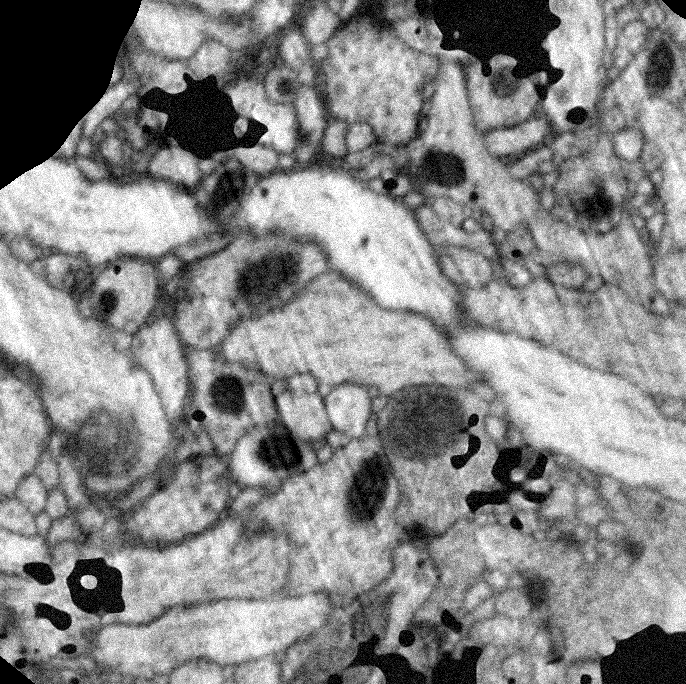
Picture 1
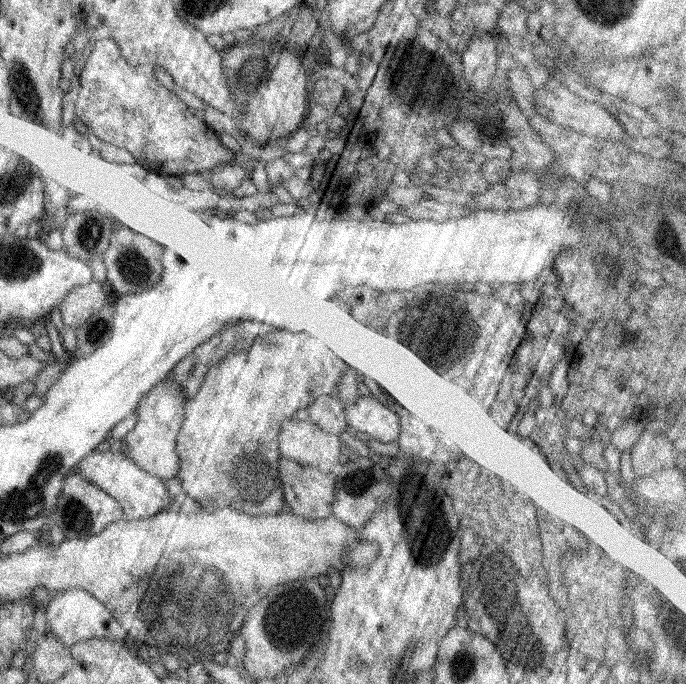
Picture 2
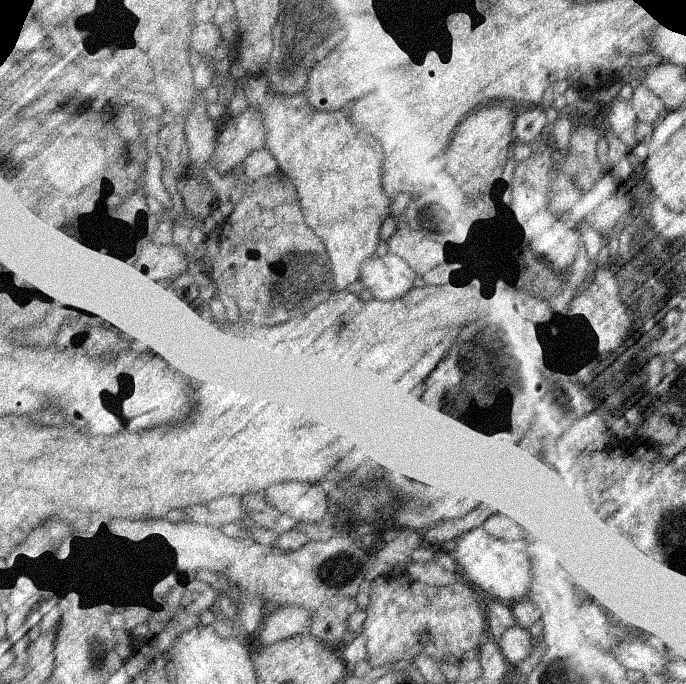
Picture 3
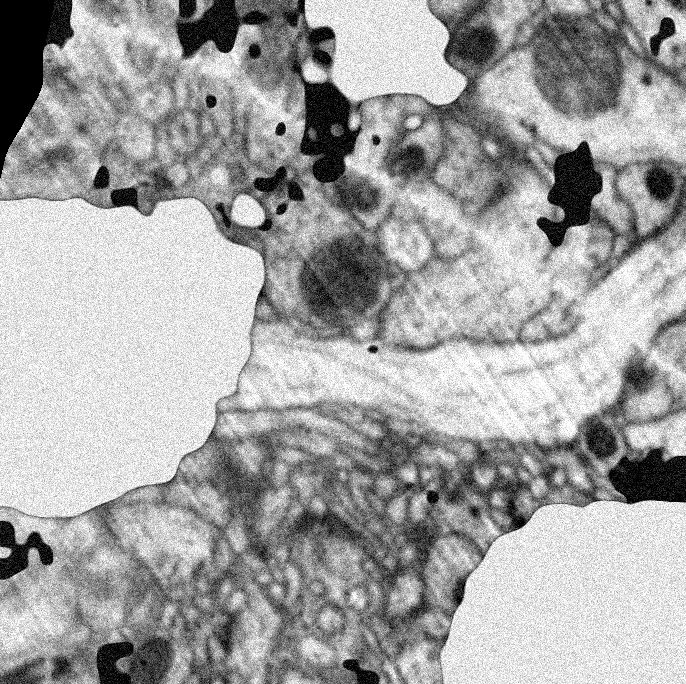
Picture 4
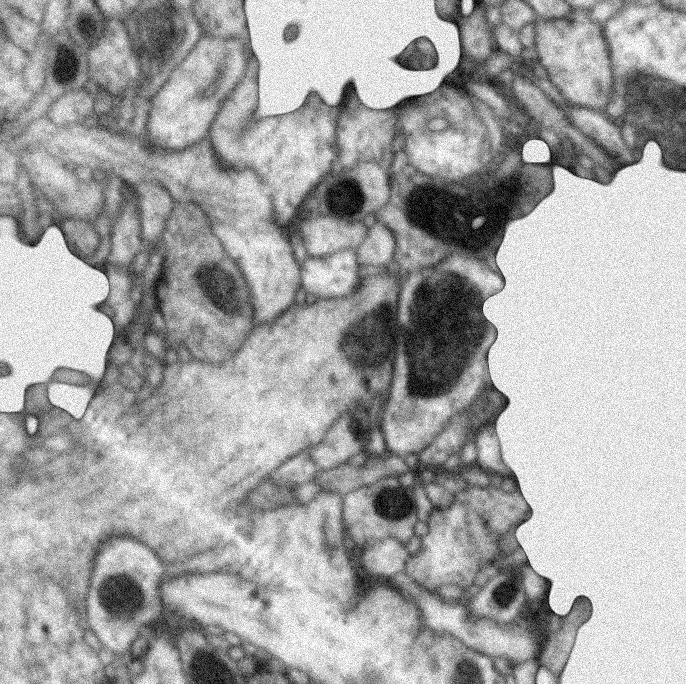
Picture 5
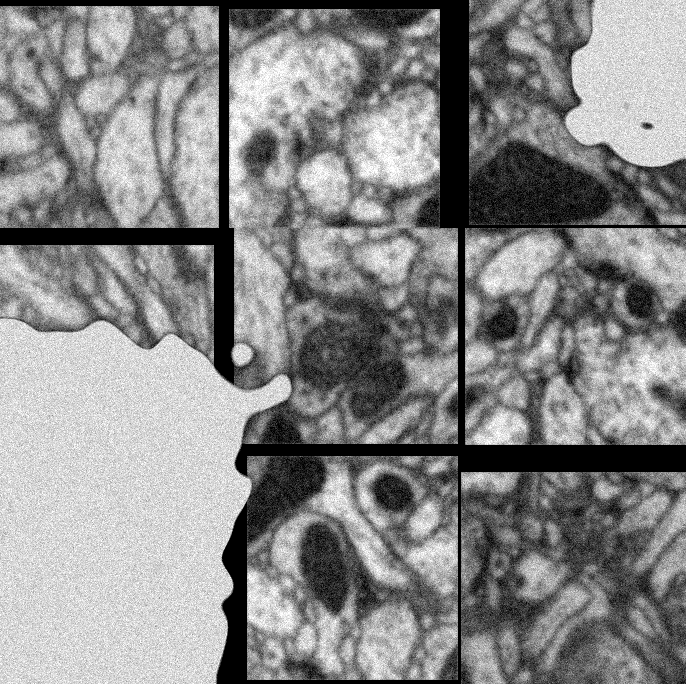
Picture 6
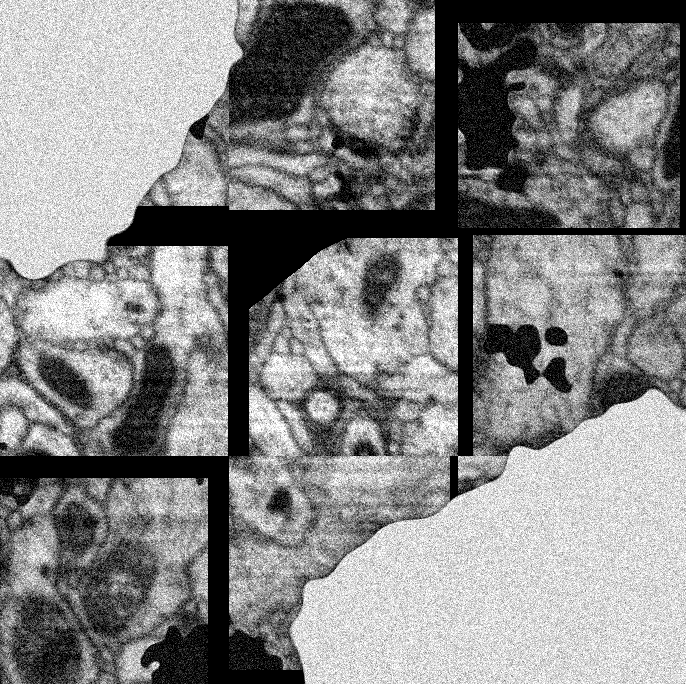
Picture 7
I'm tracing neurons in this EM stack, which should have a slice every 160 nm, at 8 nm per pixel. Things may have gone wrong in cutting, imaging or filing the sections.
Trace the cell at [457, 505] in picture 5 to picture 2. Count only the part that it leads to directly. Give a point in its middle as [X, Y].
[123, 106]

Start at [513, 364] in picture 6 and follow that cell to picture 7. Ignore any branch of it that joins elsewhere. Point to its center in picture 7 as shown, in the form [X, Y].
[639, 219]

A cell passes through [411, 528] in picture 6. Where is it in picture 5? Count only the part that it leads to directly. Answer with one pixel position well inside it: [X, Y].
[389, 558]

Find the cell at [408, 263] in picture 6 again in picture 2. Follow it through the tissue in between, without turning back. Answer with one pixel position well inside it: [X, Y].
[366, 414]

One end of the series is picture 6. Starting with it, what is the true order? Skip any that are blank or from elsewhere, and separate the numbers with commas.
6, 7, 5, 3, 1, 4, 2

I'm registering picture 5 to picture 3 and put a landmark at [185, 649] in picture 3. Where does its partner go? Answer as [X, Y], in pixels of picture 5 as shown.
[299, 638]

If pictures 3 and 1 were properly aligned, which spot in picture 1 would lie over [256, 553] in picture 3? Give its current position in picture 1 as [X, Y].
[502, 220]

